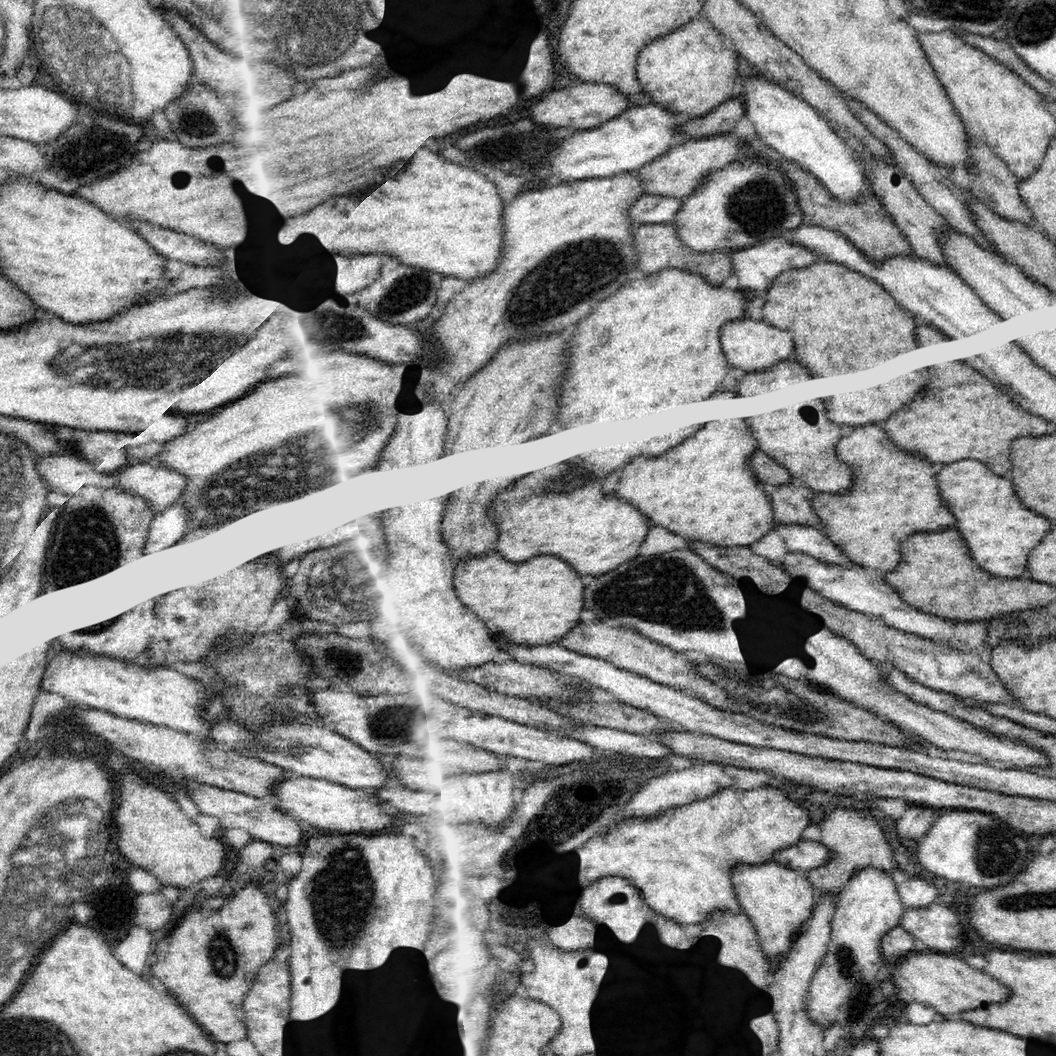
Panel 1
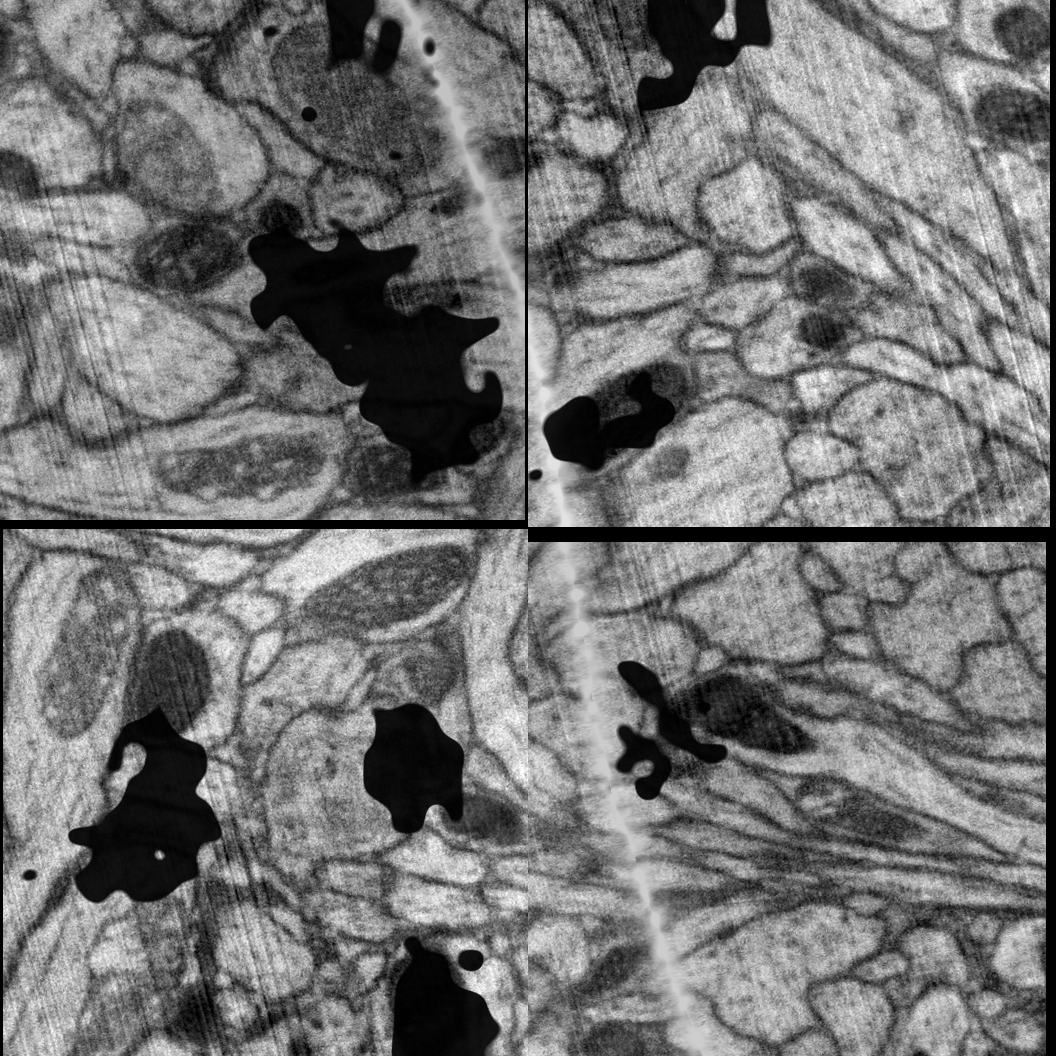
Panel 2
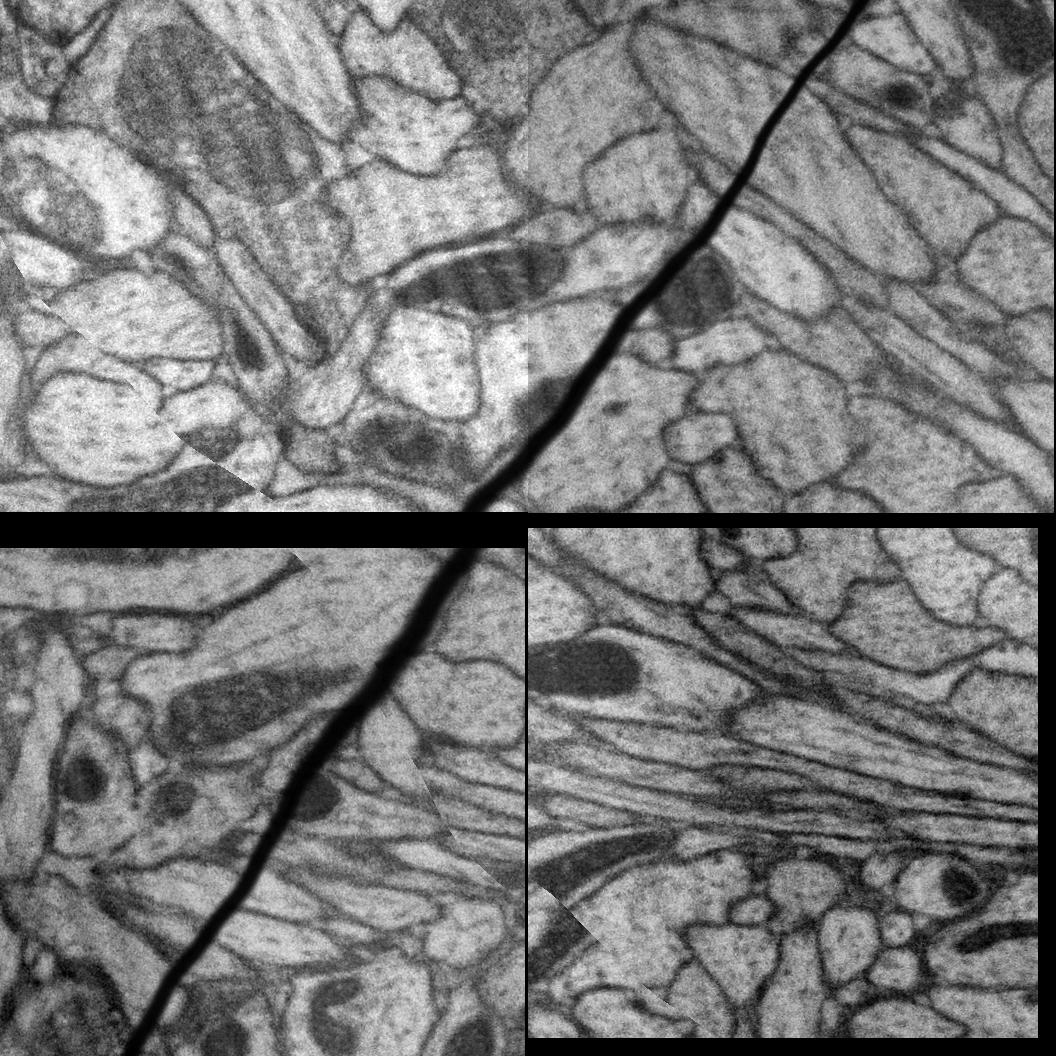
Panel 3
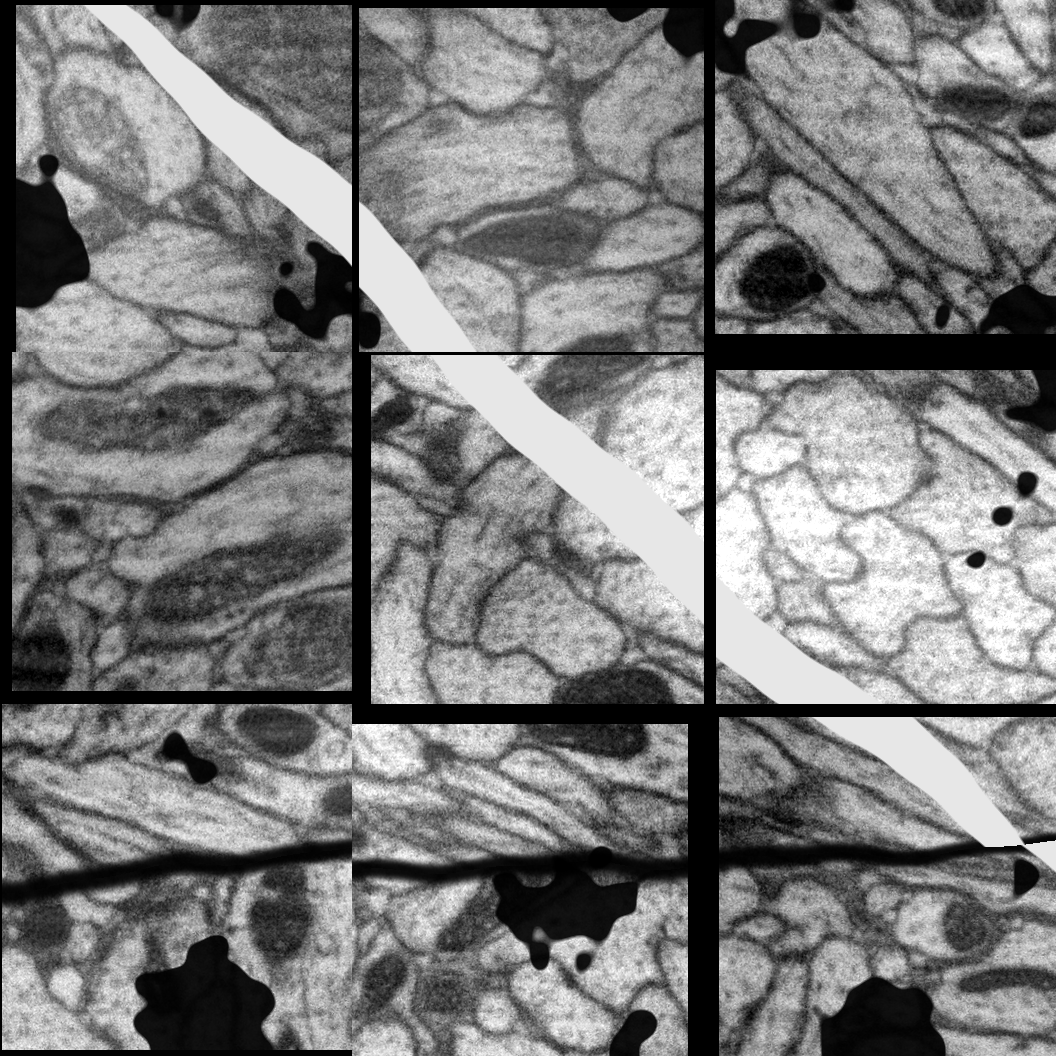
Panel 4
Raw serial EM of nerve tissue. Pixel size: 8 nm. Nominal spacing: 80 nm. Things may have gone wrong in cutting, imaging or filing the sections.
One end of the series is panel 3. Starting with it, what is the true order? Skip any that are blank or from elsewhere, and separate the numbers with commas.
3, 4, 1, 2

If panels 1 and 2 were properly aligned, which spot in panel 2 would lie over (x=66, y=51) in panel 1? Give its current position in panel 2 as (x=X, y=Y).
(x=154, y=160)

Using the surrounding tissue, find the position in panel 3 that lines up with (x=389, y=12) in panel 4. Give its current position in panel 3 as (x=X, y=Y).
(x=297, y=74)

